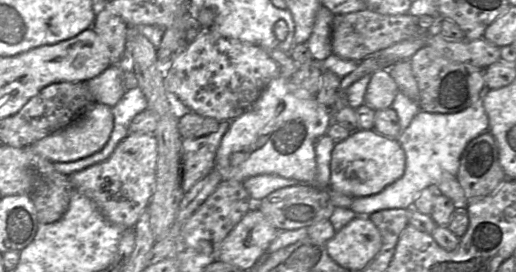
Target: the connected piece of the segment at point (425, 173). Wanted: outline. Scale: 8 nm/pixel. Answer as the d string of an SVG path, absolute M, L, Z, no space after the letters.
M398 91L391 105L396 111L401 127L398 141L406 155L405 171L401 178L387 186L381 192L354 198L349 209L357 216L370 216L386 209L411 209L421 191L430 186L456 178L461 155L467 144L489 131L489 118L483 105L483 96L468 108L449 114L430 113L420 110L418 102Z

